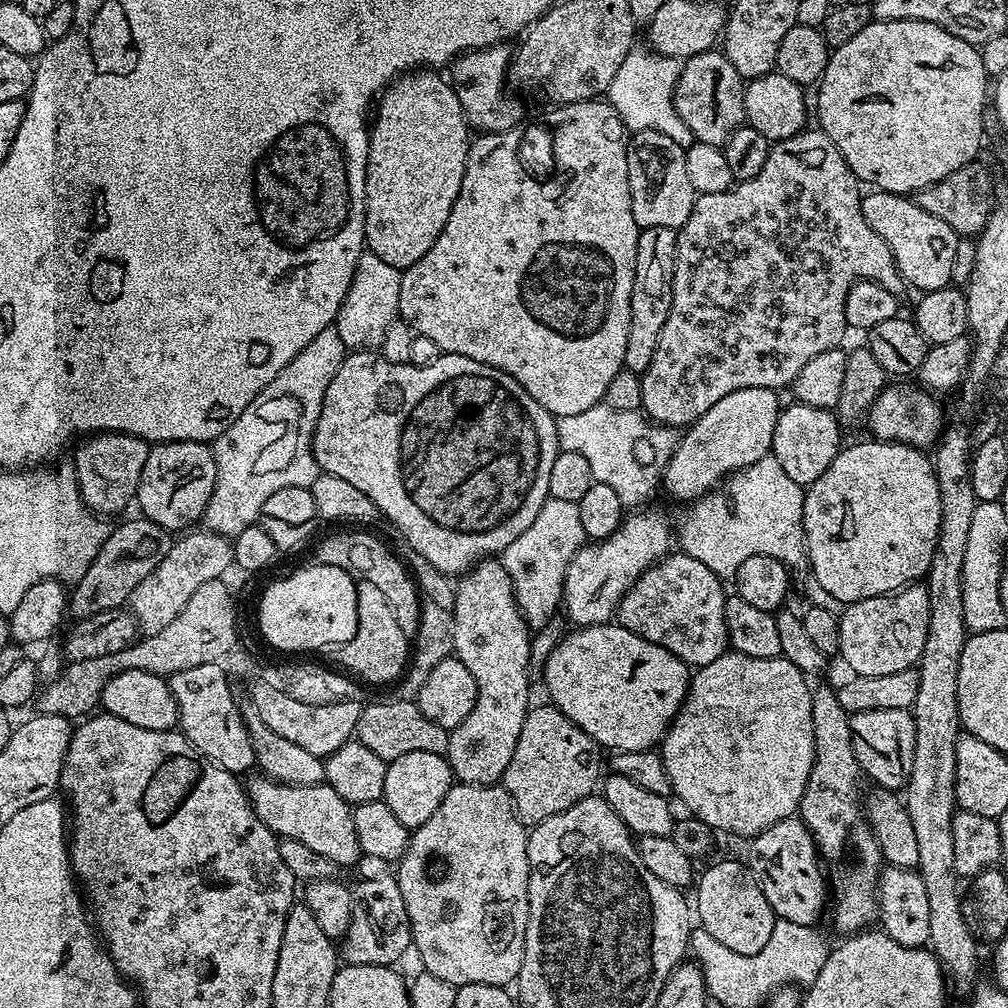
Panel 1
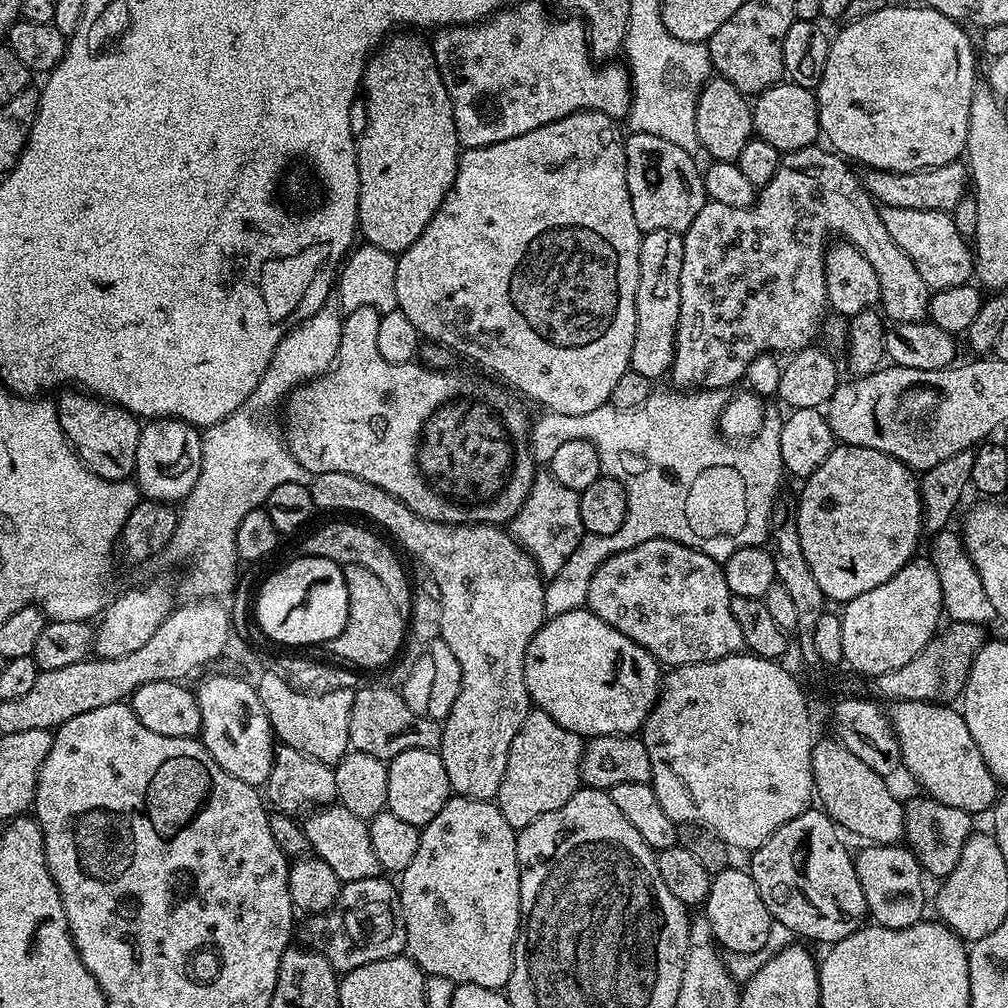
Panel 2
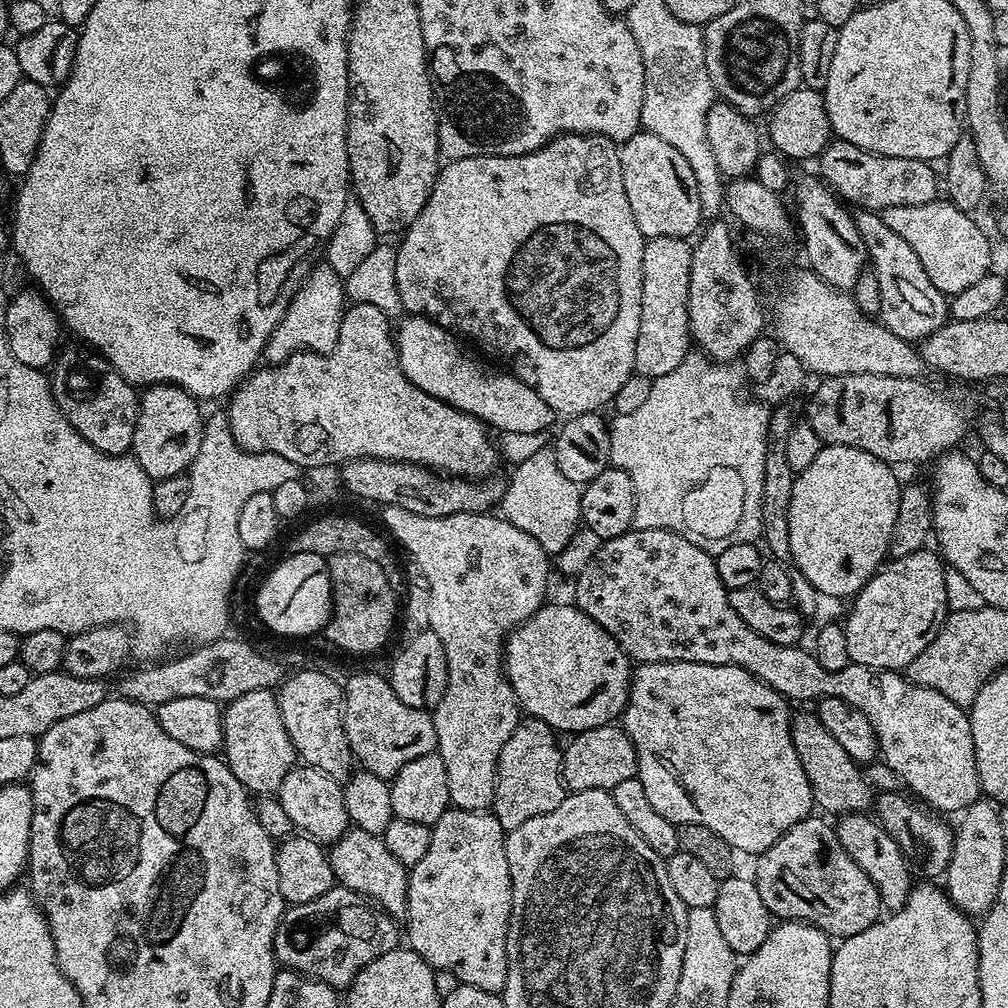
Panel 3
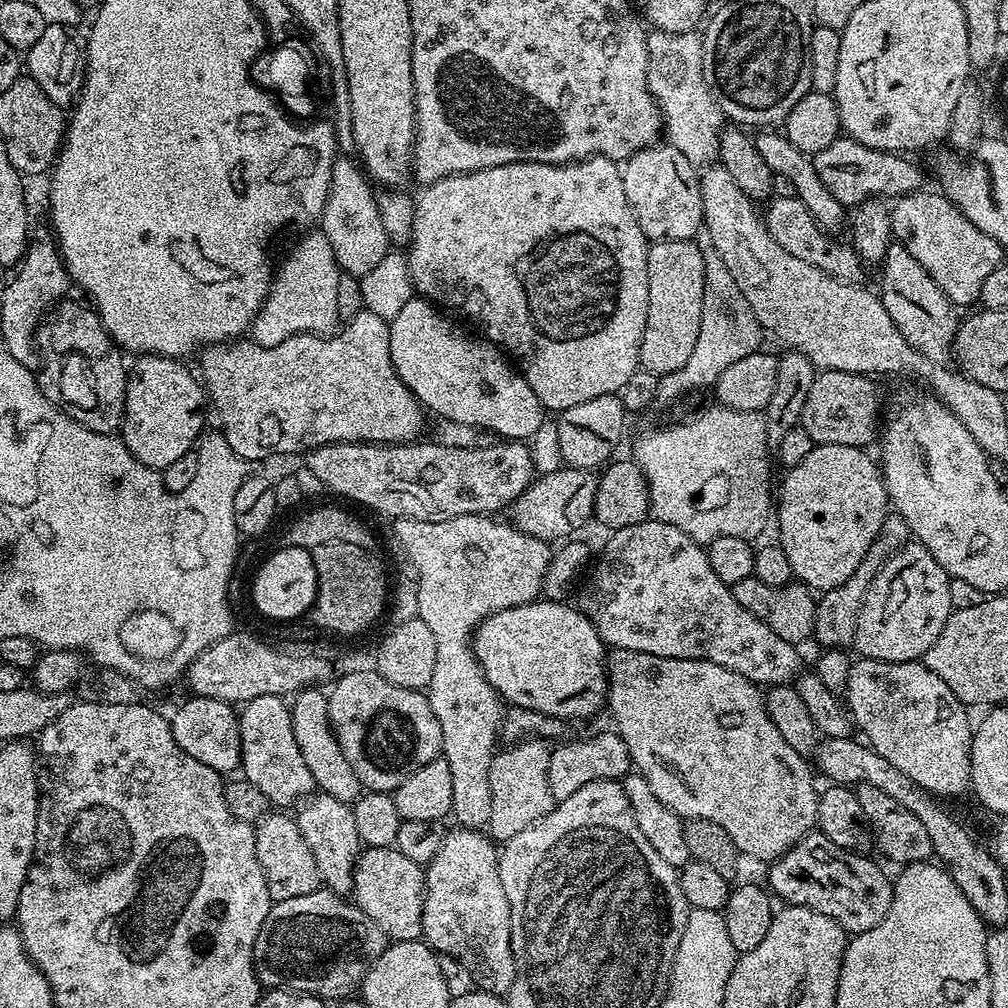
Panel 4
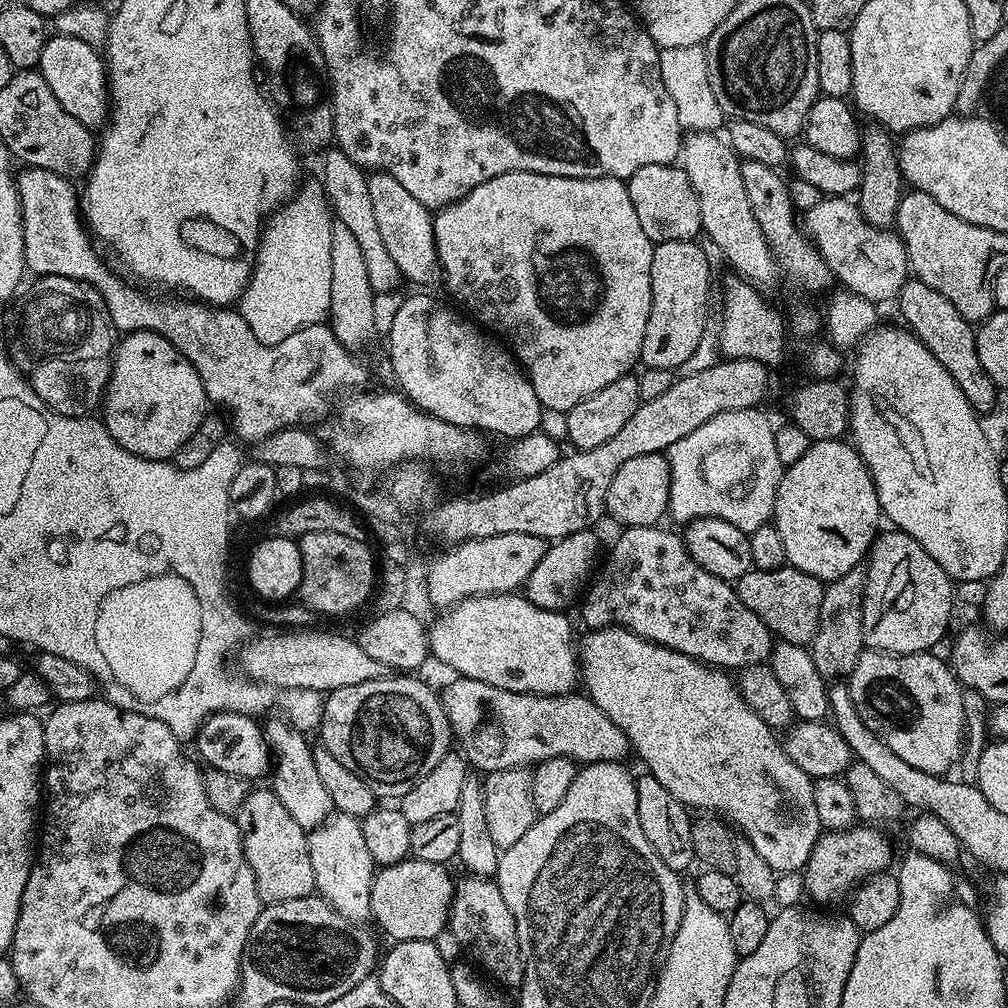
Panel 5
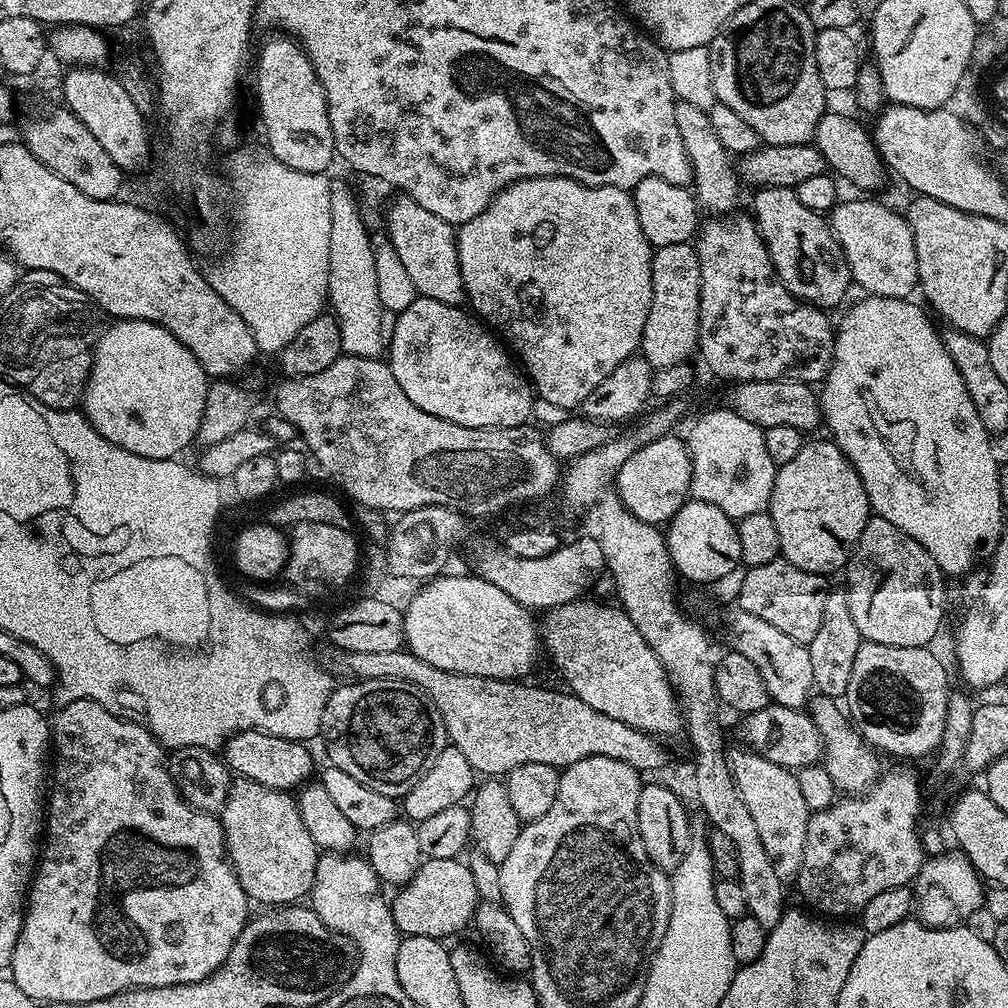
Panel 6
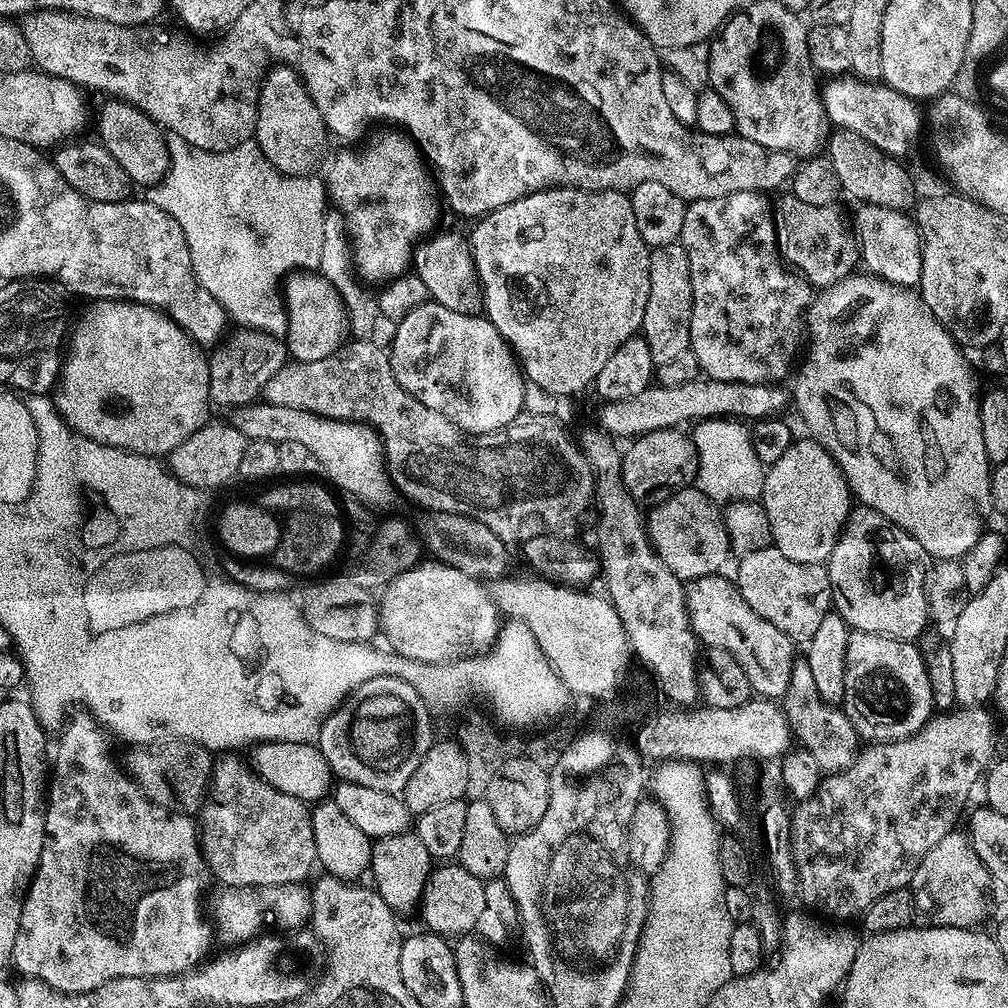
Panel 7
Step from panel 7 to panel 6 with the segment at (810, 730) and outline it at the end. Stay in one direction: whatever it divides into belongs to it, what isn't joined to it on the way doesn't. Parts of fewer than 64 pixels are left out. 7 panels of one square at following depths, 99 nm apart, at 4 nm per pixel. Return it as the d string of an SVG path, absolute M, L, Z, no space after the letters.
M816 694L806 705L806 711L812 717L812 722L818 728L818 734L824 743L822 763L826 774L830 774L830 782L834 782L837 793L864 794L875 785L878 773L881 771L880 764L876 761L877 753L856 731L851 719L845 715L842 708L840 713L840 708L836 704L839 703L833 697Z

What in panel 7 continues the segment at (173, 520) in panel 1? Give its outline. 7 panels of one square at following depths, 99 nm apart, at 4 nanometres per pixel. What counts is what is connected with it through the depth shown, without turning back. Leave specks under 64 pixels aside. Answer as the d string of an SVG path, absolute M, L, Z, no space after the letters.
M97 300L95 302L89 303L87 305L89 308L85 310L84 313L80 316L80 321L75 321L74 327L70 332L70 340L72 336L72 349L69 350L68 353L64 356L64 364L59 365L58 368L58 379L54 384L54 393L56 392L56 400L54 399L54 411L57 416L70 428L73 432L78 436L84 436L87 440L93 440L98 444L105 444L106 446L110 446L111 448L121 448L122 450L126 450L127 452L137 452L140 456L151 456L153 458L164 458L167 457L168 453L173 452L174 449L183 440L186 438L190 438L190 434L194 434L199 430L199 426L196 424L196 420L200 420L203 424L209 423L210 414L208 413L208 408L210 409L210 397L208 395L208 391L210 390L210 374L208 373L208 356L206 355L205 349L201 347L201 345L197 344L192 337L187 336L187 334L182 331L180 327L171 320L168 315L164 312L161 312L158 308L151 308L150 306L146 306L145 304L134 304L130 300Z

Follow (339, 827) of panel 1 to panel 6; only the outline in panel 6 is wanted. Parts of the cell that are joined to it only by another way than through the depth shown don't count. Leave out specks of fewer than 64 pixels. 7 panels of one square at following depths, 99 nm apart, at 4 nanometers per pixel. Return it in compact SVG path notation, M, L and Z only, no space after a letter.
M460 858L425 859L414 878L397 892L400 893L396 897L391 897L390 907L400 933L439 941L443 936L463 933L463 928L473 923L476 906L481 903L478 886L474 886L474 874L470 874L467 863Z

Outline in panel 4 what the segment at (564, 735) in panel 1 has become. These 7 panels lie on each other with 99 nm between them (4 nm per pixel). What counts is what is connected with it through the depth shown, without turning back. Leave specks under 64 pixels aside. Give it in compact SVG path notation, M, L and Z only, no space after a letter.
M524 738L513 743L512 748L497 751L490 762L490 818L486 825L493 841L506 842L514 834L536 824L550 814L554 801L546 772L550 770L552 748L543 739Z

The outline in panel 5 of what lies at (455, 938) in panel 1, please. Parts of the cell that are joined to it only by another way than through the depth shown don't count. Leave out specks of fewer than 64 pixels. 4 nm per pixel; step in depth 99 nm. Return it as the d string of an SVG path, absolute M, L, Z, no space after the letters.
M471 874L464 878L465 880L455 881L456 895L448 915L447 931L452 932L454 938L458 938L467 959L481 973L489 972L497 985L500 983L512 990L519 989L524 977L524 959L518 942L514 914L510 914L510 906L506 906L506 898L502 898L502 890L495 879Z

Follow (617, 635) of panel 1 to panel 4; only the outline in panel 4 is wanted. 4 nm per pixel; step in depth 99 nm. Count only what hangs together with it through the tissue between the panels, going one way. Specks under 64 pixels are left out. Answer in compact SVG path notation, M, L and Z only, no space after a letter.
M540 598L531 604L498 610L492 616L485 616L476 629L474 647L482 670L501 701L508 703L509 700L512 708L534 710L561 722L584 720L605 707L608 698L606 645L579 607L572 605L571 608L570 605Z

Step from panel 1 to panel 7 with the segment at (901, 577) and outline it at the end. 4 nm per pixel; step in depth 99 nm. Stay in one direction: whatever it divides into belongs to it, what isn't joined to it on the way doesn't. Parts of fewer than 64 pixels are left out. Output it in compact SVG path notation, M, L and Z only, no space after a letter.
M811 438L793 439L790 450L776 464L767 465L764 474L764 487L759 495L763 501L763 510L772 531L772 544L786 558L794 558L794 562L815 564L827 561L833 550L833 544L839 536L849 512L854 507L854 497L849 489L846 478L834 458L822 445Z

